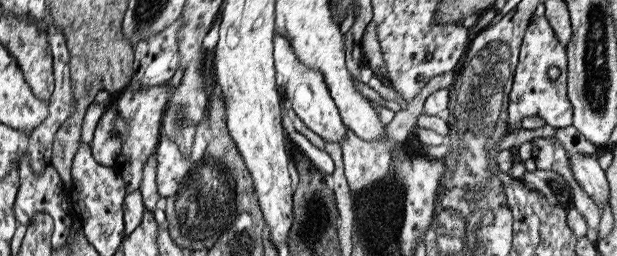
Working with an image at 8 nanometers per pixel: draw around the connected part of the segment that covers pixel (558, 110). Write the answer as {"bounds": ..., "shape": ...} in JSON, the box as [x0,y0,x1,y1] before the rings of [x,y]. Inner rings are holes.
{"bounds":[509,16,573,134],"shape":[[[539,16],[531,20],[531,24],[525,30],[523,42],[519,46],[519,62],[515,68],[513,86],[509,92],[509,134],[519,130],[521,118],[543,118],[545,126],[567,128],[573,124],[573,106],[567,98],[567,50],[557,40],[549,18]],[[551,66],[557,66],[561,70],[561,78],[549,80],[547,70]]]}

